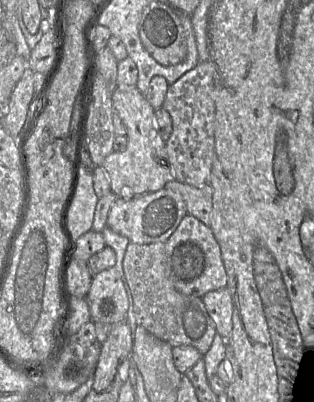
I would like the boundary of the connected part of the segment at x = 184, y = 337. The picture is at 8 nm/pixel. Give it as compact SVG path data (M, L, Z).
M130 242L123 258L123 271L132 293L137 325L167 341L172 347L190 345L205 355L217 333L216 325L201 297L183 295L170 282L166 274L165 243Z

